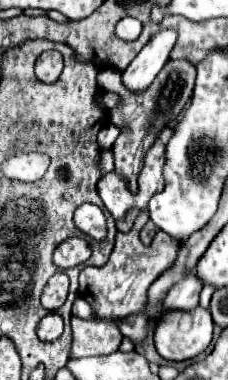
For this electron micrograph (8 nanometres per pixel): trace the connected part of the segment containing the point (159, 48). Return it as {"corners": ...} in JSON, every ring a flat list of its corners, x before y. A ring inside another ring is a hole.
{"corners":[[164,28,156,32,150,42,140,50,140,54,132,60,132,64,122,72,122,82,126,88,132,92,146,90,162,66,168,62,170,52,176,44,176,30,174,28]]}

